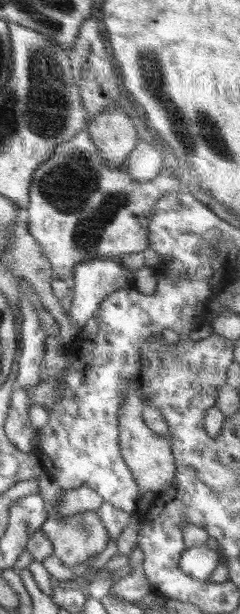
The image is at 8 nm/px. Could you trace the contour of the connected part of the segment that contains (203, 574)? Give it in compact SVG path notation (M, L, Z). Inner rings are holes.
M193 546L186 548L180 556L179 568L183 574L205 581L220 563L218 554L209 547Z

